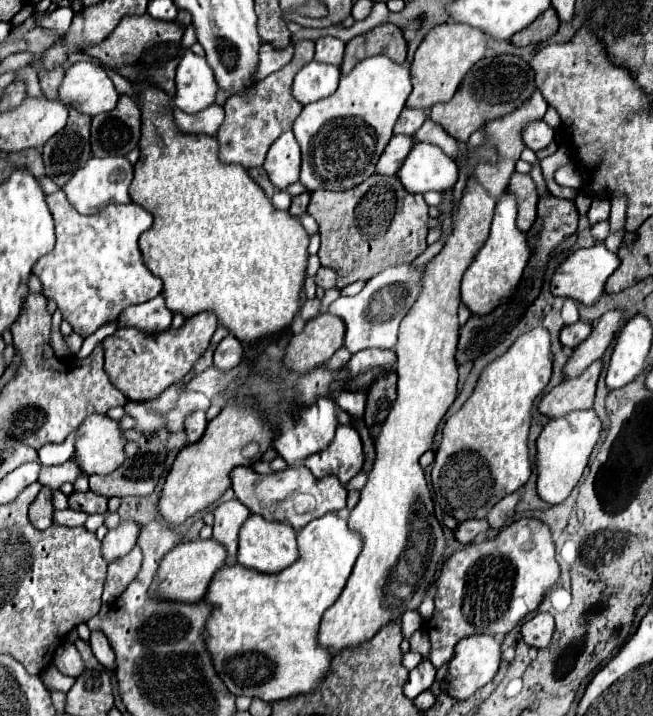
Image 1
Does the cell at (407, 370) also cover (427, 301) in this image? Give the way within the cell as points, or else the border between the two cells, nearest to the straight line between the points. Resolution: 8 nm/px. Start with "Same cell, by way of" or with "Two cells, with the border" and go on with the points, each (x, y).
Same cell, by way of (424, 343)

